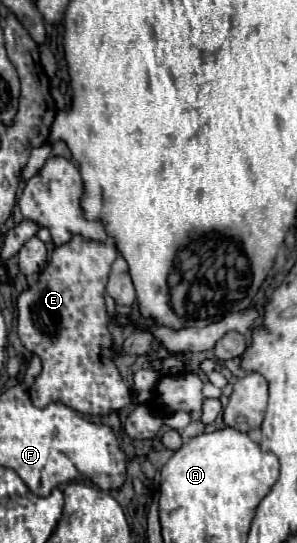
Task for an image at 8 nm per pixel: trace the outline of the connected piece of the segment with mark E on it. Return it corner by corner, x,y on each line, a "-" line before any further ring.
75,236
67,244
57,246
47,266
33,278
17,298
17,334
21,344
41,358
43,370
35,378
29,394
35,406
43,408
51,402
61,402
81,414
107,416
131,404
131,388
121,378
113,354
113,336
109,332
109,316
105,308
105,286
111,264
117,258
115,246
107,242
91,242

